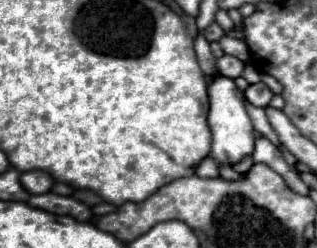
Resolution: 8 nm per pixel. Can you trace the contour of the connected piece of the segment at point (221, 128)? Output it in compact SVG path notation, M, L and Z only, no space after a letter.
M220 70L212 74L212 82L208 84L208 98L210 98L210 110L208 110L208 126L212 132L212 152L210 156L220 164L234 164L246 154L252 154L254 150L254 128L252 120L246 110L244 94L238 90L232 78L226 78Z

